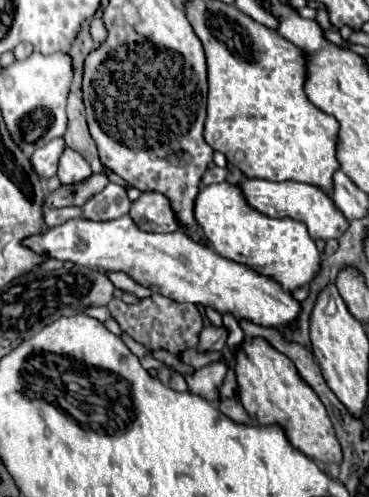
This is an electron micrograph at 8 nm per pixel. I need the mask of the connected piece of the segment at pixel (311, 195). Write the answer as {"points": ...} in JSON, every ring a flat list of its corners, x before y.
{"points":[[251,178,251,180,241,182,241,188,245,192,249,206,253,206,255,210,259,210,261,214,271,216,271,218,289,216,293,220,301,220,307,226,309,236,313,240,315,238,321,238,321,240,341,238,345,234,345,230,349,228,349,220,335,206,333,198,325,190,321,190,319,186,303,184,303,182,269,182,269,180]]}

